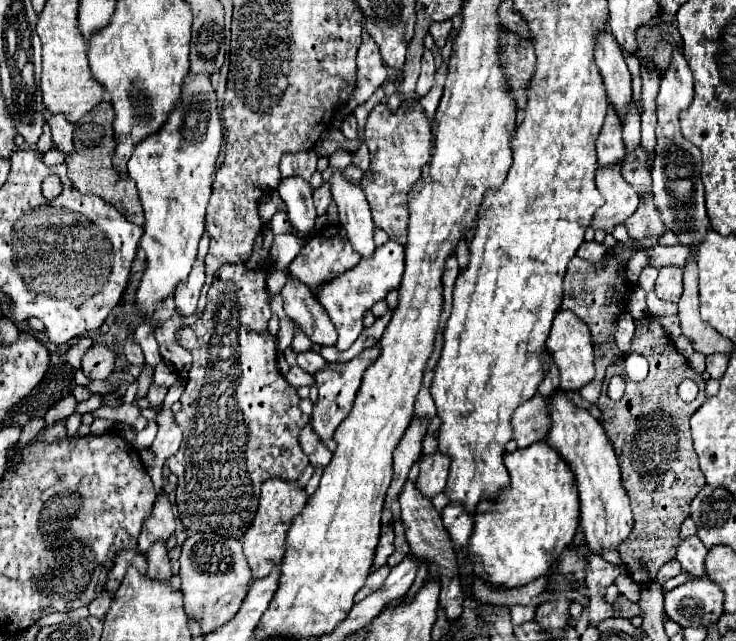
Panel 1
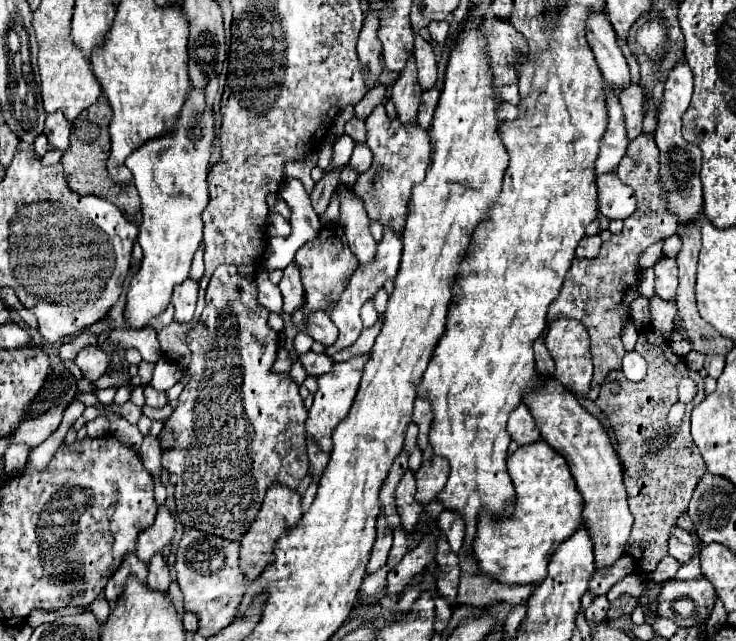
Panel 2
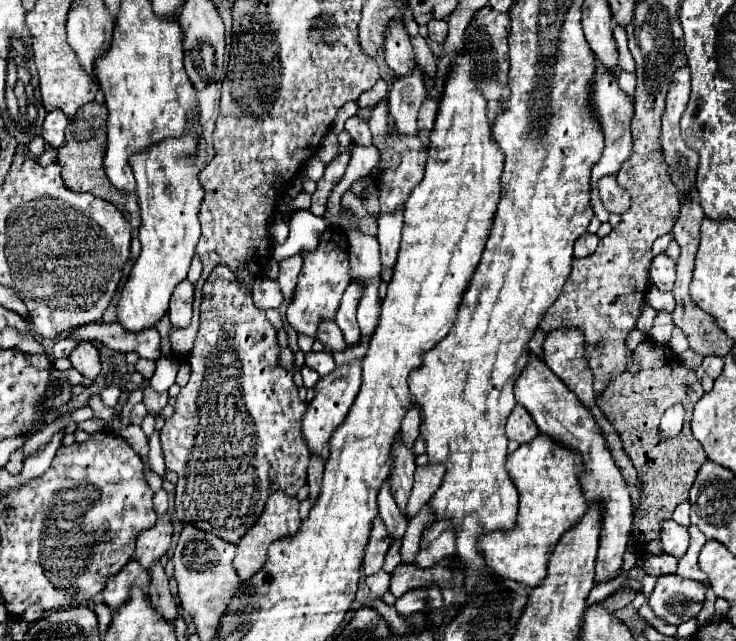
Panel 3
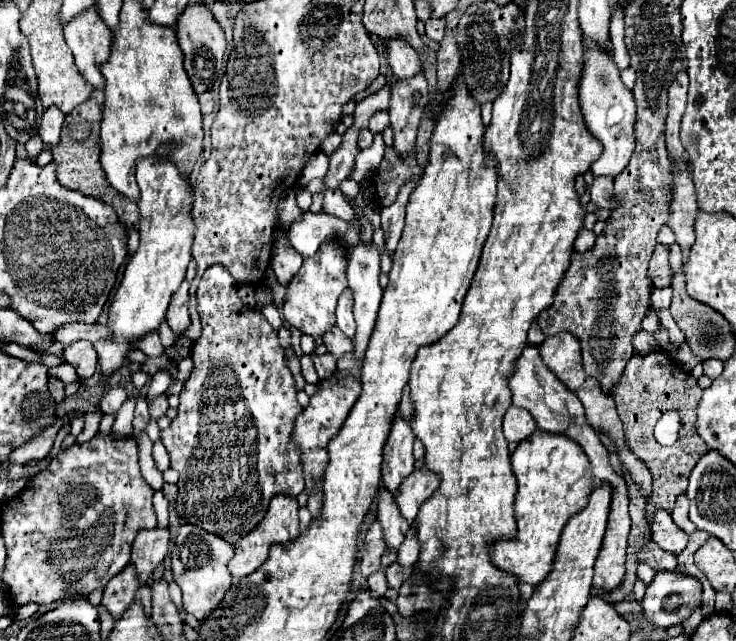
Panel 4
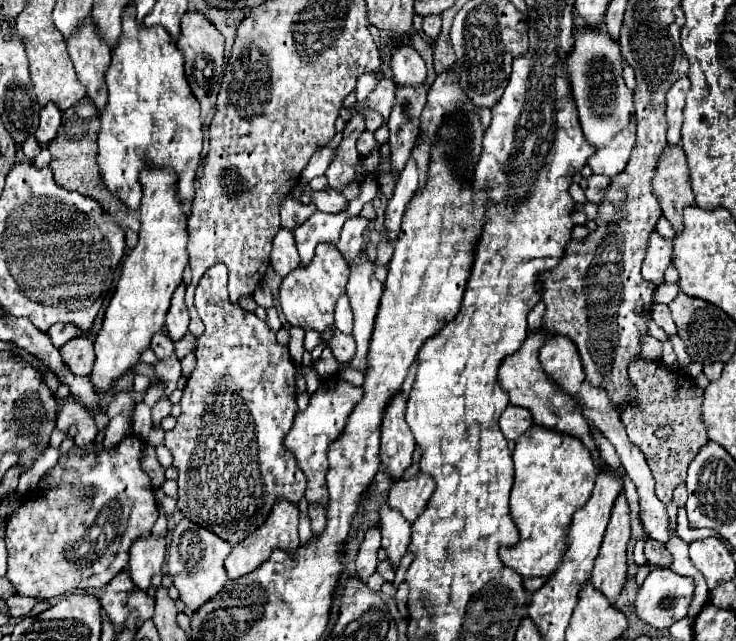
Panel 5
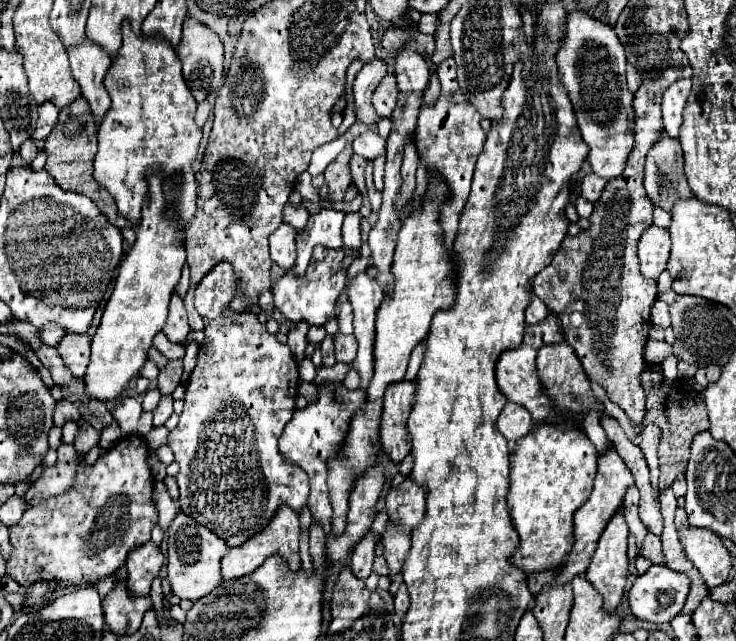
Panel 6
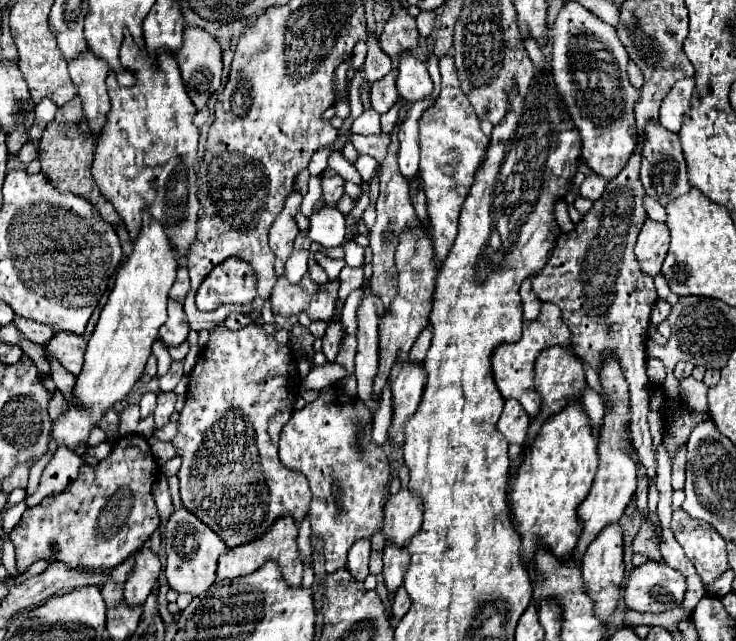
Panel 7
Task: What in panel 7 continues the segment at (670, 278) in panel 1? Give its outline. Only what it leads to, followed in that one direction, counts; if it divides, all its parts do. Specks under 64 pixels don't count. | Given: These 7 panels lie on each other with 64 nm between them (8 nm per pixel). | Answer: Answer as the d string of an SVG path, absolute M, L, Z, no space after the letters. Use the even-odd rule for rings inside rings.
M648 218L640 230L634 254L640 262L642 272L656 276L660 272L660 266L664 262L666 250L670 242L670 232L664 222L656 222Z

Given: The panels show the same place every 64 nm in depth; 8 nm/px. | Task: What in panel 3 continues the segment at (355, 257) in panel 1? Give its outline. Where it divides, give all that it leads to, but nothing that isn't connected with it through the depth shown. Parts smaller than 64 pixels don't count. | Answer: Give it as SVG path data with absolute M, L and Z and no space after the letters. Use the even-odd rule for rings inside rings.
M338 226L328 228L328 234L324 234L324 238L320 240L318 250L314 250L312 254L302 254L302 258L304 258L302 272L308 272L308 288L296 286L292 302L288 304L288 310L286 310L286 320L298 334L316 336L320 322L334 320L342 292L350 284L348 240L346 240L344 230Z

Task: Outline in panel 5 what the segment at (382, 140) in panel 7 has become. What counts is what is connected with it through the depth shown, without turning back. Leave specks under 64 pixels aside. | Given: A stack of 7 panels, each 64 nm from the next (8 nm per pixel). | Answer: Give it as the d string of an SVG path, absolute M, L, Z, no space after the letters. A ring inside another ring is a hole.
M367 129L362 132L362 136L356 142L356 148L360 152L360 156L364 156L364 158L370 156L376 150L376 146L378 146L378 142L374 138L374 132Z

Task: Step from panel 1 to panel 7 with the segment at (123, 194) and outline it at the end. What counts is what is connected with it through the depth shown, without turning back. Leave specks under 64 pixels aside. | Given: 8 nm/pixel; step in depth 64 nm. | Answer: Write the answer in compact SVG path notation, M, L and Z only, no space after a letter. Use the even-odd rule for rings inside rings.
M72 98L70 102L66 102L64 106L58 108L56 118L52 122L48 122L48 126L42 132L42 138L38 142L38 160L42 164L42 174L52 182L52 186L60 192L60 194L78 194L88 198L88 202L92 202L92 206L96 208L96 212L110 224L120 224L120 216L116 214L114 206L110 202L104 200L104 196L100 194L92 174L90 174L90 166L94 160L94 150L96 150L96 140L92 138L92 132L88 130L88 124L84 122L84 112L80 106L80 98Z

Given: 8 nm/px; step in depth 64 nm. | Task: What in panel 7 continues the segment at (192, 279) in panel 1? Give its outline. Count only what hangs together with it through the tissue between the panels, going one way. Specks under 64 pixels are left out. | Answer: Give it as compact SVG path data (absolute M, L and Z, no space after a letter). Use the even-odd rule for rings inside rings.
M170 300L168 302L168 320L160 326L160 338L166 346L180 346L188 338L190 326L186 320L186 314L182 310L182 304Z

